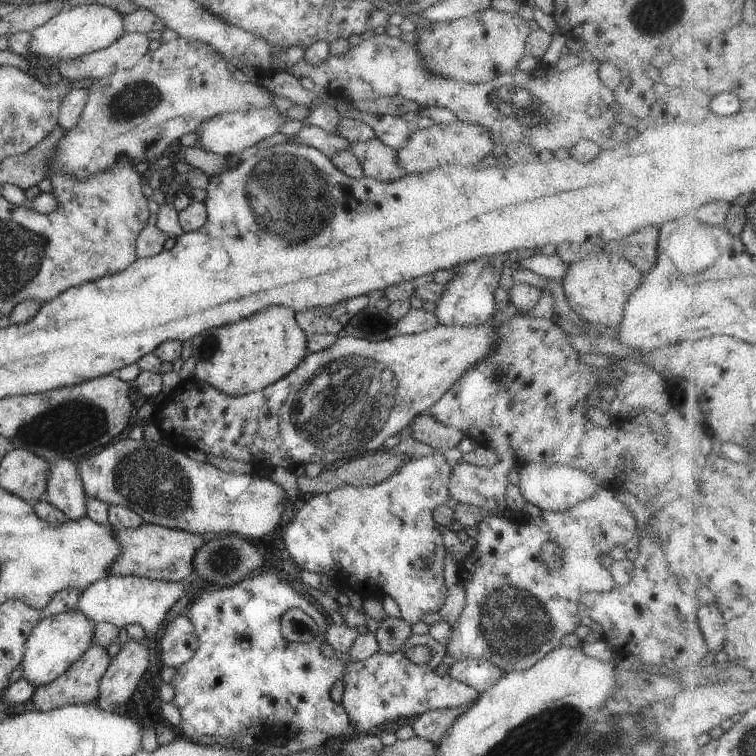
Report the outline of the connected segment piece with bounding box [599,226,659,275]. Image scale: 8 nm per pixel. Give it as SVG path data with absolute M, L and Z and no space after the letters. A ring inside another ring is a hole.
M646 227L615 241L601 243L600 250L627 260L641 275L656 262L657 227Z

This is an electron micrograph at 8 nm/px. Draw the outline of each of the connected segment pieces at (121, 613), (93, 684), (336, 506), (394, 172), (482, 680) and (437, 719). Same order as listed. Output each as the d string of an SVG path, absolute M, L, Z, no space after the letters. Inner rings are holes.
M191 572L189 576L185 576L183 580L177 580L177 582L165 582L131 575L109 575L107 578L101 578L101 580L89 584L83 592L80 592L73 609L81 612L89 622L93 622L95 625L99 622L106 622L114 624L118 629L125 628L129 624L141 626L144 631L145 646L149 650L149 664L146 672L154 676L159 670L156 661L157 637L165 614L181 596L187 596L190 599L209 587L209 582L205 582L205 578L199 576L199 572L197 574Z
M95 641L89 644L89 648L84 651L82 656L77 658L74 664L71 664L67 671L56 680L50 681L34 690L29 707L37 711L47 711L53 707L62 705L83 705L93 703L98 700L98 687L101 676L105 673L109 665L110 658L106 650L97 646Z
M434 452L434 454L427 454L427 456L419 456L419 458L418 456L410 456L407 458L409 458L409 460L403 462L401 468L397 468L391 476L385 478L383 482L379 482L379 484L372 484L364 487L342 486L341 488L336 488L326 493L311 495L308 500L305 500L303 506L297 510L293 520L285 524L283 532L281 532L281 540L283 540L286 549L293 553L293 559L297 562L297 566L310 573L329 575L332 578L336 576L345 576L345 578L347 578L347 576L351 574L351 570L359 570L359 578L367 578L365 595L375 596L376 598L379 596L389 596L395 601L395 604L397 604L399 616L405 620L405 622L408 622L409 625L412 625L419 621L424 614L436 611L442 602L445 601L446 595L448 594L448 590L443 585L443 561L445 560L443 556L445 550L442 536L436 528L437 524L433 521L432 512L439 505L451 503L448 494L448 483L452 468L447 464L441 452ZM424 558L429 558L429 564L427 564L427 566L424 564Z
M377 138L351 143L348 150L360 161L363 176L371 180L391 182L406 173L397 163L396 151Z
M460 659L451 664L445 676L468 685L481 694L490 688L502 674L503 672L485 660Z
M468 706L424 711L415 715L415 718L409 722L409 726L418 738L431 743L436 742L458 714L462 714Z

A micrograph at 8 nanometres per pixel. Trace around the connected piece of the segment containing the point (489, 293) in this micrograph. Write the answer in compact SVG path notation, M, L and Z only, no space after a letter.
M489 257L463 262L453 271L453 276L444 286L444 294L436 300L433 311L438 325L447 327L479 327L492 319L495 311L494 289L499 286L499 274L486 266Z

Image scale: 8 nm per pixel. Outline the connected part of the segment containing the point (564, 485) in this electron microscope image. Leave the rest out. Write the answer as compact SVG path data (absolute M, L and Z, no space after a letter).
M530 463L518 469L519 484L517 489L525 503L536 506L539 511L562 512L575 504L591 497L599 486L593 477L585 472L564 466Z

